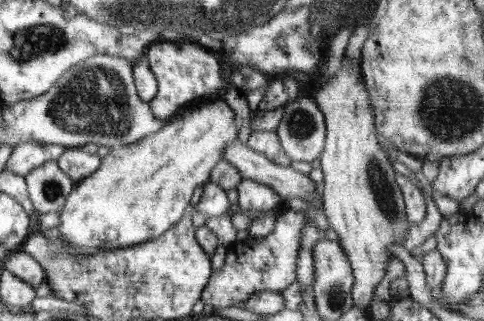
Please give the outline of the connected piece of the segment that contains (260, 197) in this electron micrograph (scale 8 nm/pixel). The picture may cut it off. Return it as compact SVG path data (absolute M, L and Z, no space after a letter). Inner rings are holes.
M242 179L236 189L240 212L265 211L270 213L275 207L284 205L282 197L271 186L258 181Z

